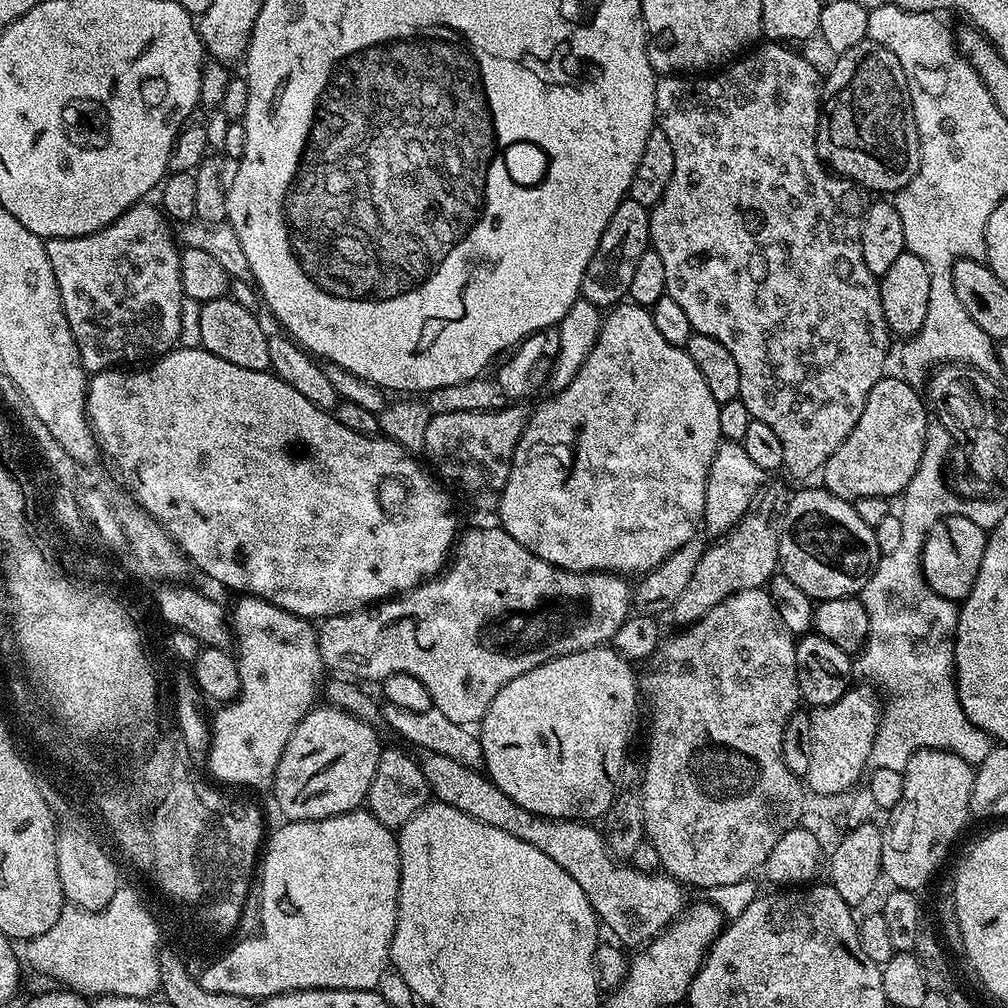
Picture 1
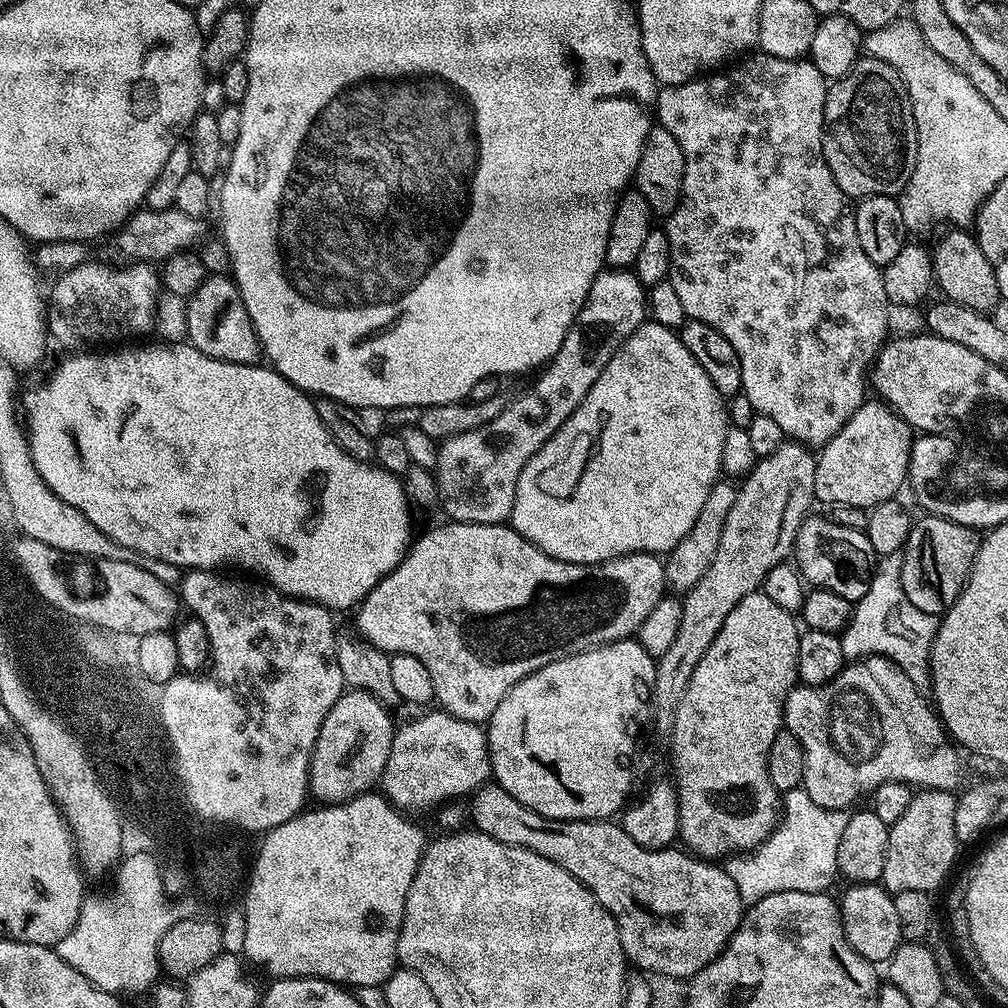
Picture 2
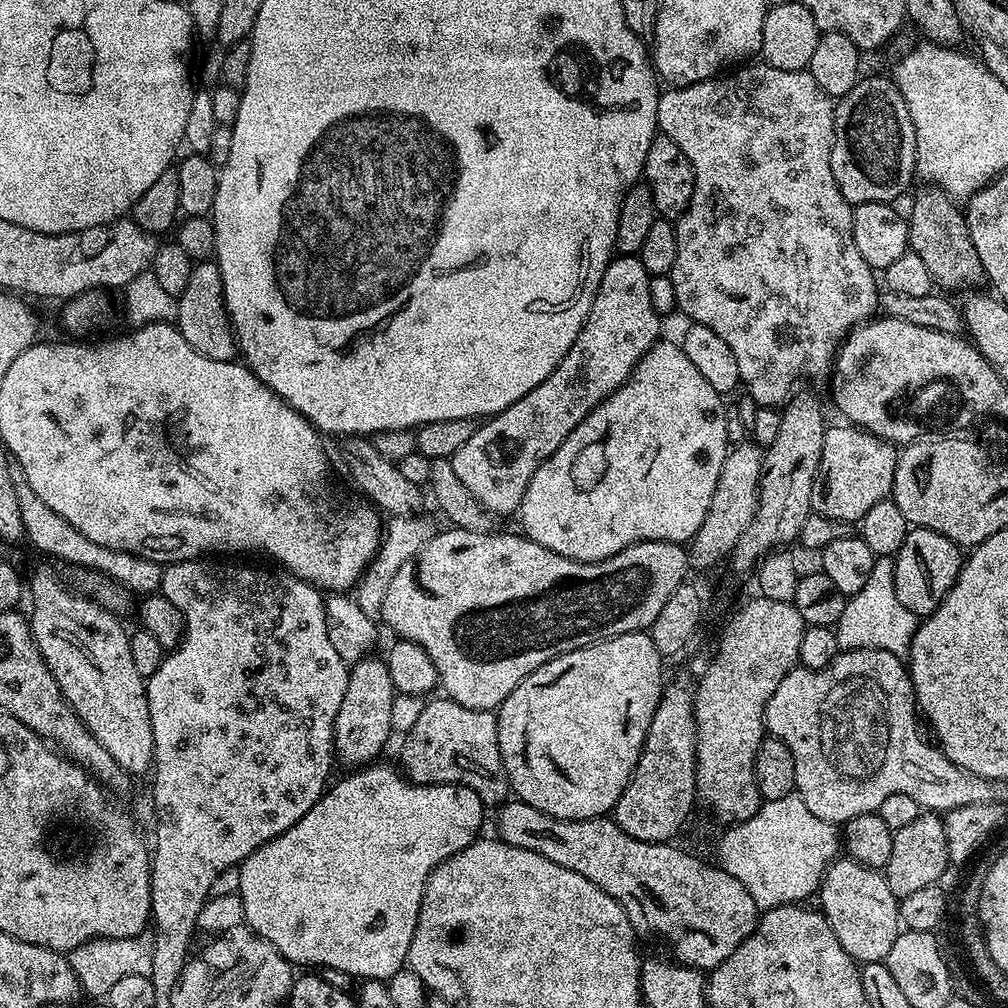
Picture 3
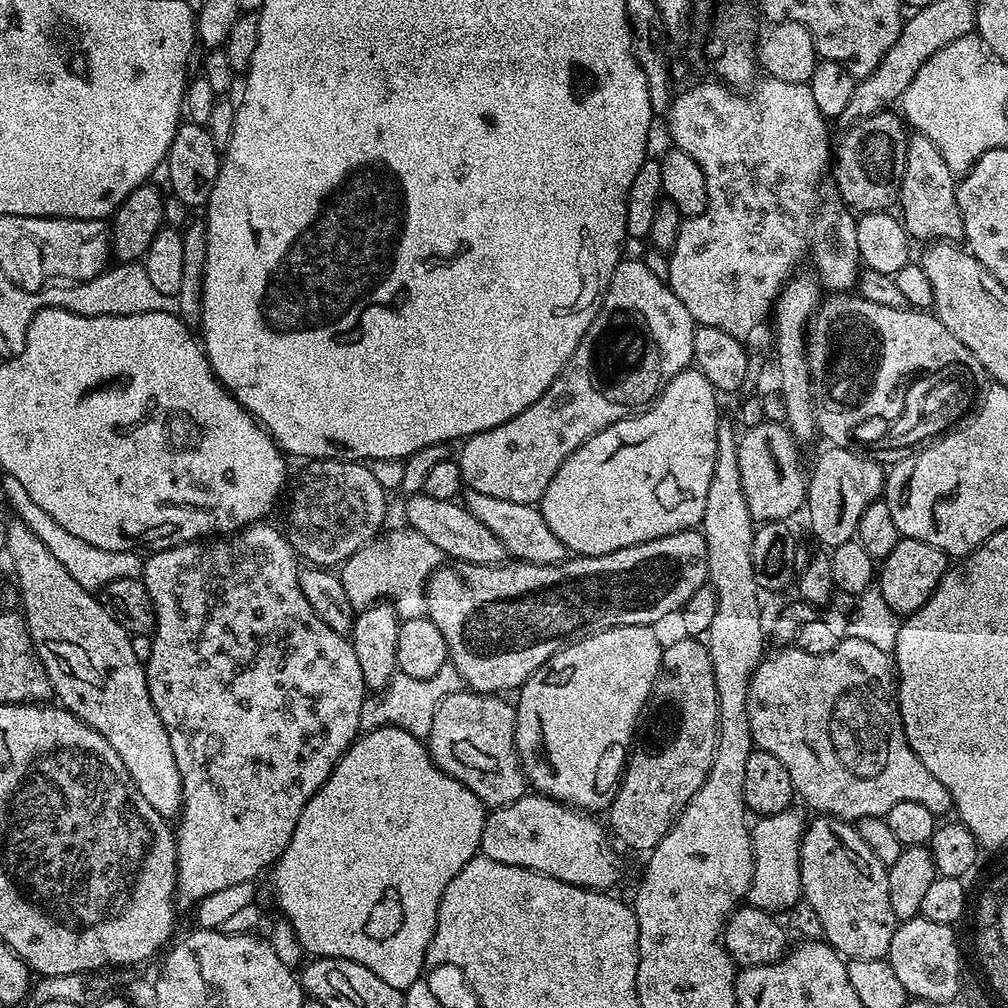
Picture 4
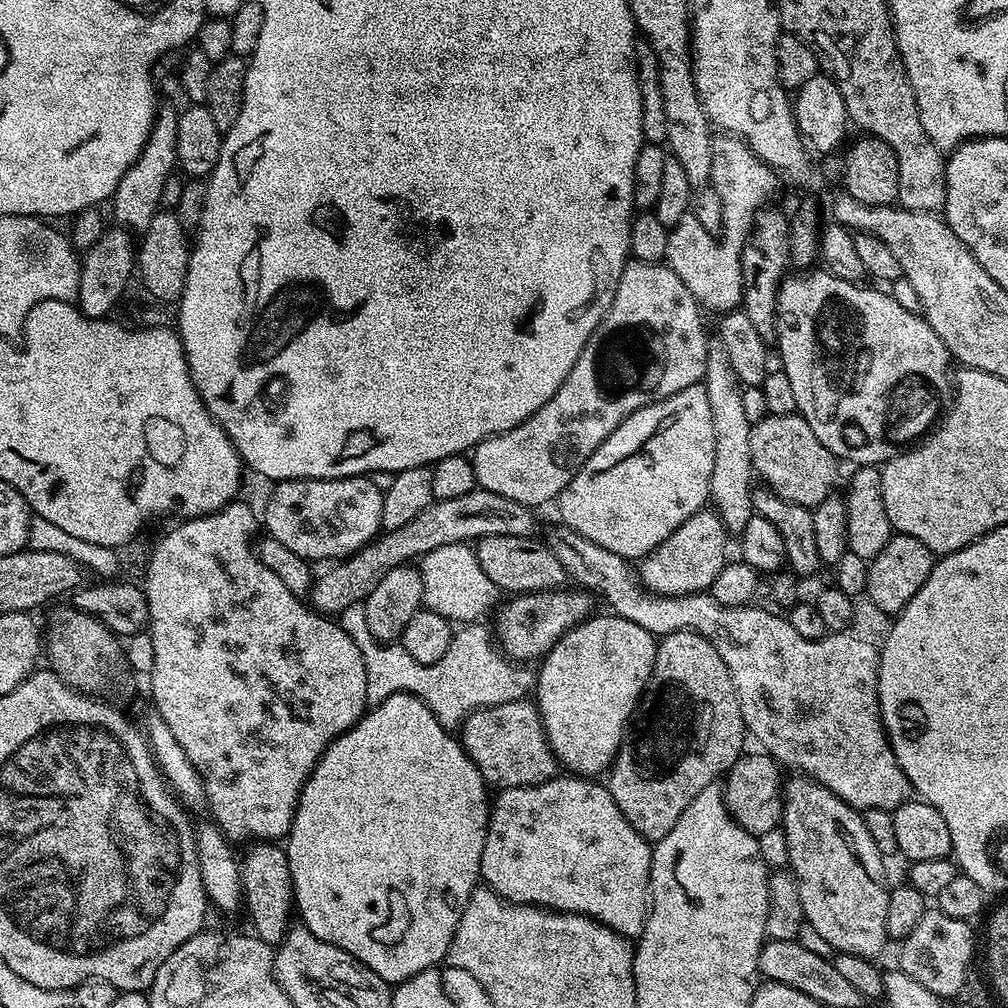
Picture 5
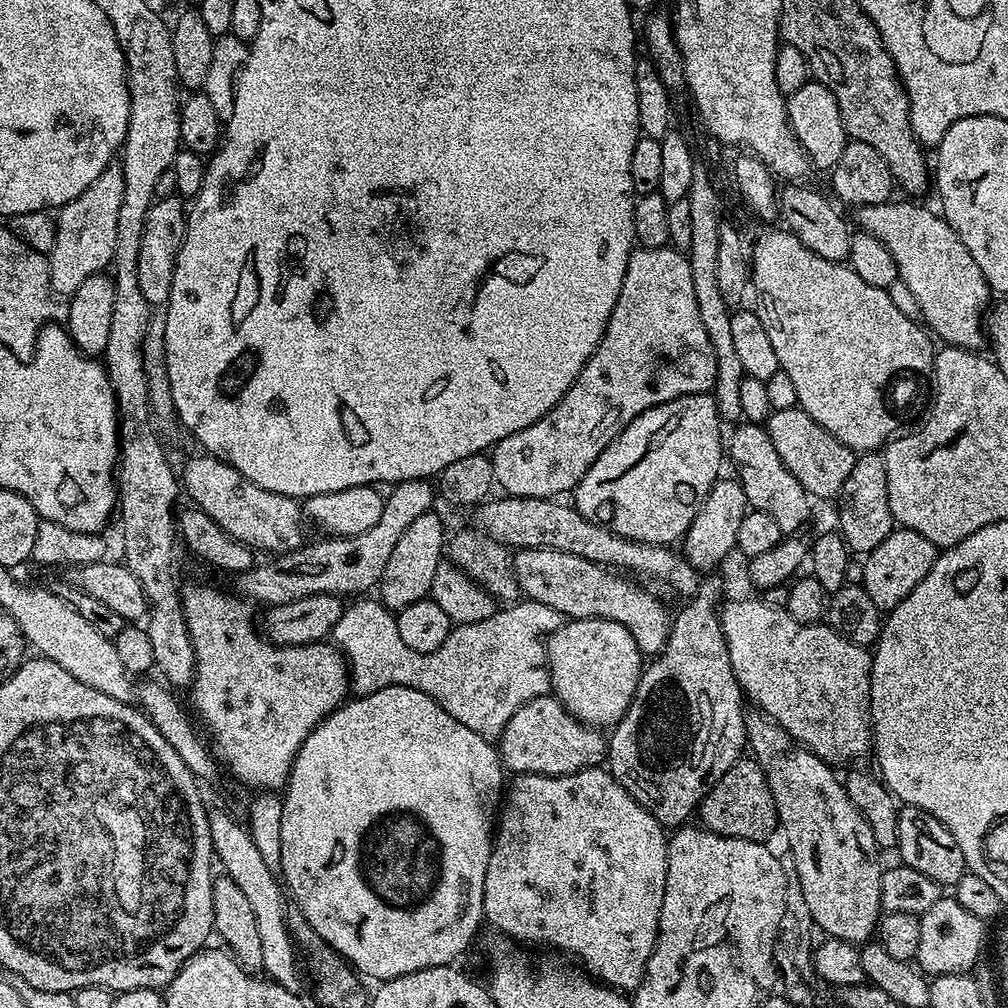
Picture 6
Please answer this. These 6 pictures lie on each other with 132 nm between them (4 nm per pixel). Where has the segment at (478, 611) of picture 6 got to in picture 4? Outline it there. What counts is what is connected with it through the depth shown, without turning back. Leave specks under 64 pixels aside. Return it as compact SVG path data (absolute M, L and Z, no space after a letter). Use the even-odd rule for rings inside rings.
M402 528L393 534L378 536L361 547L341 564L338 575L353 611L390 599L400 618L409 620L427 615L426 587L432 573L440 566L438 559L441 556L438 546L429 539L409 528ZM450 662L444 664L442 670L434 674L434 678L410 678L410 674L397 671L388 687L379 693L380 700L373 704L372 701L365 703L364 716L367 723L369 720L369 725L401 728L414 734L414 738L427 741L430 725L434 722L434 710L438 710L438 706L447 696L461 691L461 688L462 681L458 670Z

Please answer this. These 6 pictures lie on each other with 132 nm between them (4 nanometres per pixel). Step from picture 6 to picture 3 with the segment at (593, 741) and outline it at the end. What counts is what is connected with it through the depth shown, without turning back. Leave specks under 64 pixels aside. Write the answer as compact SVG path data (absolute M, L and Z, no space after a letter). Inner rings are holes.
M429 699L418 722L403 733L399 767L418 784L461 784L474 790L486 806L503 805L510 789L498 746L496 712L475 712L453 700L439 699Z

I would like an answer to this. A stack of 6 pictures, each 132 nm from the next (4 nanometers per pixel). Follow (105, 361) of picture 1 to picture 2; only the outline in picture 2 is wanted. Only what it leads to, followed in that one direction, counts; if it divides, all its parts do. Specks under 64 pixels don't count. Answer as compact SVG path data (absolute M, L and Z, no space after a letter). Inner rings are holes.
M132 262L129 268L111 268L108 264L71 265L56 280L56 289L50 292L50 307L46 312L48 330L53 341L65 348L65 353L80 354L92 350L103 340L116 340L119 336L144 336L156 326L156 302L162 291L161 281L151 263Z

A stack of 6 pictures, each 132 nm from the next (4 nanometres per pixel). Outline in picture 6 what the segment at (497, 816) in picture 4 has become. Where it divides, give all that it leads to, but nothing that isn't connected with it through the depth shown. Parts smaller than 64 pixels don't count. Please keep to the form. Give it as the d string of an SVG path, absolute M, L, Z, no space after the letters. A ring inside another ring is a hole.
M603 767L583 768L581 772L565 776L517 775L516 780L507 785L502 807L498 812L498 823L494 828L490 866L486 866L486 886L484 887L484 920L497 928L501 937L513 942L525 940L528 944L549 944L560 952L569 952L582 965L587 975L601 984L615 988L625 994L631 993L643 982L650 954L656 945L656 932L660 929L660 911L666 886L666 862L668 842L666 829L645 810L624 787L617 782L611 772Z

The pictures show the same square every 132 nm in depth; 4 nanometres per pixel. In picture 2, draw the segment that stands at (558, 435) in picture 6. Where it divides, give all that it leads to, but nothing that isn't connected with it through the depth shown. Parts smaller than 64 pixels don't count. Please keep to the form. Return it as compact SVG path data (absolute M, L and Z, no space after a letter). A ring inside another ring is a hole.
M602 270L594 278L590 286L590 294L580 307L570 330L564 336L558 354L548 361L544 372L536 380L536 385L525 396L509 403L490 423L478 426L469 432L451 436L443 441L436 450L434 475L439 492L439 499L444 504L444 512L449 521L458 524L502 524L512 515L514 494L518 486L518 478L530 462L530 458L545 444L561 426L574 414L574 410L586 398L590 386L598 378L598 374L610 362L616 349L638 325L646 319L646 288L640 283L635 271Z

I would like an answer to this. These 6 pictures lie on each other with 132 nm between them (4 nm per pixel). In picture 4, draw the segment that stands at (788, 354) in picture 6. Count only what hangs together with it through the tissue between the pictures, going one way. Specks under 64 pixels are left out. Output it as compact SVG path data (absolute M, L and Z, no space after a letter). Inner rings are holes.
M832 294L829 297L829 300L828 297L821 299L820 306L816 309L816 314L808 325L808 369L812 379L812 401L814 402L816 426L819 435L825 436L829 445L833 446L835 442L846 438L844 430L848 430L852 424L862 421L862 416L866 416L866 414L876 416L878 406L874 402L880 400L880 394L882 394L882 400L884 400L882 404L888 404L888 392L892 392L892 384L896 384L896 380L900 380L900 388L904 388L904 376L916 376L916 372L924 372L924 368L940 368L940 364L964 364L964 368L968 368L968 396L973 401L977 399L980 376L982 377L978 358L974 358L974 354L970 354L970 350L966 350L966 346L962 346L962 342L958 342L958 338L954 338L954 334L950 334L950 330L946 330L946 326L942 326L940 319L931 311L913 310L908 306L902 308L877 306L875 302L866 302L859 294Z

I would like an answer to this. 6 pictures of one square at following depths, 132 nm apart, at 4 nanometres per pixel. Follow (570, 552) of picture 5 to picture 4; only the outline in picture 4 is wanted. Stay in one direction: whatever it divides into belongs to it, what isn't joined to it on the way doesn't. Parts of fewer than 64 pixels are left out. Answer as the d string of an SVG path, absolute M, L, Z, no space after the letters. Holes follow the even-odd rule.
M471 490L463 493L462 503L470 510L470 514L474 514L474 518L478 518L478 522L482 522L494 534L494 538L498 538L498 542L502 542L505 553L509 557L526 564L563 564L565 560L569 559L568 547L562 542L558 542L554 530L550 530L550 526L546 526L546 518L542 518L537 505L509 502L506 498L490 498L490 494L478 494ZM845 635L837 642L834 650L830 650L830 654L806 654L806 650L795 646L781 648L784 649L774 653L773 656L772 653L765 655L752 675L752 684L748 687L748 721L753 745L759 751L774 754L774 758L778 758L778 762L782 762L782 766L786 766L786 770L790 770L790 782L796 788L796 796L799 799L802 798L810 807L817 808L815 810L817 813L849 822L855 822L867 816L887 817L890 806L898 806L898 802L922 802L922 806L926 806L926 810L937 814L953 811L950 790L946 790L946 786L942 786L942 782L938 782L938 778L934 778L934 774L930 774L930 770L926 770L926 766L922 766L918 754L914 754L914 750L910 750L910 742L906 742L900 708L896 704L894 664L889 653L878 650L878 646L874 646L870 642L862 642L862 638L854 638L850 635Z

